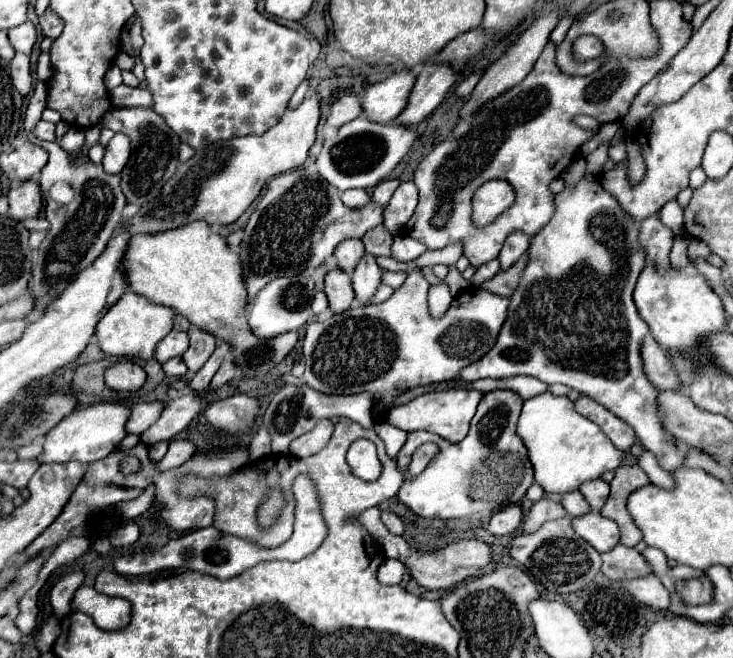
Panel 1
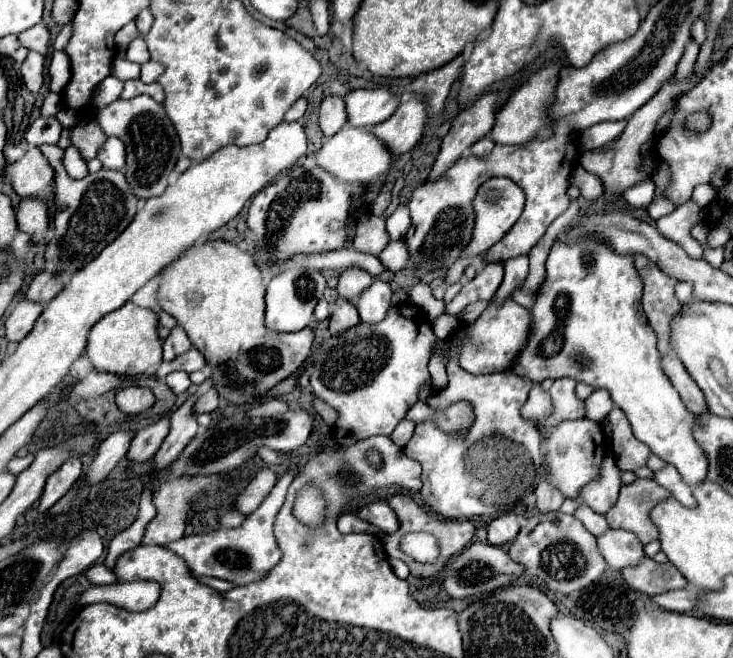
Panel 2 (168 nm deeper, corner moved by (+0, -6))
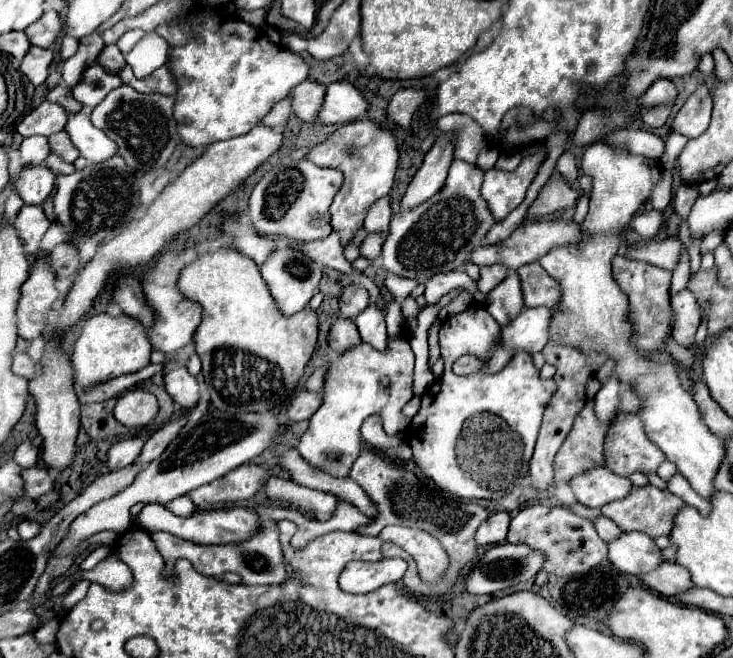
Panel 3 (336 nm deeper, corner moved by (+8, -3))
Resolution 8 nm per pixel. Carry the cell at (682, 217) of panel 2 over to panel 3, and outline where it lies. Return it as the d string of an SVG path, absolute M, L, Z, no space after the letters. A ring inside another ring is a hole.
M658 210L638 214L632 220L632 228L636 234L640 234L640 238L654 238L662 226L664 226L664 216Z

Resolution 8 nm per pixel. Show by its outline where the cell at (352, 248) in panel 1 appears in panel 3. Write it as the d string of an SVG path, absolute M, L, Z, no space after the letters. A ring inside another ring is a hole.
M348 284L340 292L340 316L344 318L356 318L360 310L368 306L368 290L356 284Z

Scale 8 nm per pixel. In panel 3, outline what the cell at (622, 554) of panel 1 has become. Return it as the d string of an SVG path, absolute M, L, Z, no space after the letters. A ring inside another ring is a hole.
M662 562L658 568L650 570L648 574L640 574L638 580L648 588L652 588L654 592L668 598L692 588L688 570L684 570L684 566L676 562Z

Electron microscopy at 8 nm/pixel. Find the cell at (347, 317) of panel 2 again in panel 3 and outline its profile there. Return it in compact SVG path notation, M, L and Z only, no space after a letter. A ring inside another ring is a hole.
M338 318L332 326L330 326L330 334L328 334L328 344L334 352L344 352L352 346L356 346L360 342L360 334L356 330L354 320L346 320L346 318Z

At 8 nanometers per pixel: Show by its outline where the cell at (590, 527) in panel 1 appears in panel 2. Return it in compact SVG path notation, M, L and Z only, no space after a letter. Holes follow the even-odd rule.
M610 529L604 535L600 535L598 547L606 563L616 571L634 567L646 557L644 545L640 545L640 539L634 533L628 533L624 529Z

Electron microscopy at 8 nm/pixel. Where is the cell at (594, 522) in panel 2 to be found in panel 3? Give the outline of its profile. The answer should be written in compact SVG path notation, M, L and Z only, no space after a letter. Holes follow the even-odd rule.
M598 516L594 522L594 528L596 528L596 532L598 532L598 536L602 538L602 540L612 540L612 538L616 538L616 534L622 534L622 530L620 528L616 528L616 524L612 522L612 520L608 520L608 518L604 518L604 516Z

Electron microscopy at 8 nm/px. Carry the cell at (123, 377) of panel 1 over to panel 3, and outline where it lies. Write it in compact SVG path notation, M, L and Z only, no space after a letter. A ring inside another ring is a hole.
M134 388L124 392L114 408L114 416L120 424L124 426L146 426L158 412L158 402L156 396Z

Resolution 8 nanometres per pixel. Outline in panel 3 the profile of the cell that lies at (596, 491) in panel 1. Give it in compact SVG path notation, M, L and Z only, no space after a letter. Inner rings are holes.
M594 466L592 470L572 478L570 488L580 504L588 508L602 508L608 502L624 498L632 488L632 482L624 476L612 474L606 466Z

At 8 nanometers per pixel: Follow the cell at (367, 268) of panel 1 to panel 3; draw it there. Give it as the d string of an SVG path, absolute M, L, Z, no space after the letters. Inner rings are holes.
M368 304L366 310L362 310L358 314L358 318L354 320L358 326L358 332L362 336L364 342L368 342L370 346L374 346L376 350L386 350L386 322L384 322L384 310L378 304Z

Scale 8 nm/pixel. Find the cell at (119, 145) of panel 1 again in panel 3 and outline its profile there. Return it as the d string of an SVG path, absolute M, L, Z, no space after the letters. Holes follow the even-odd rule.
M84 112L68 114L66 132L70 134L74 146L80 150L80 156L84 156L90 164L106 162L116 154L116 144L102 130L94 128L90 116Z

